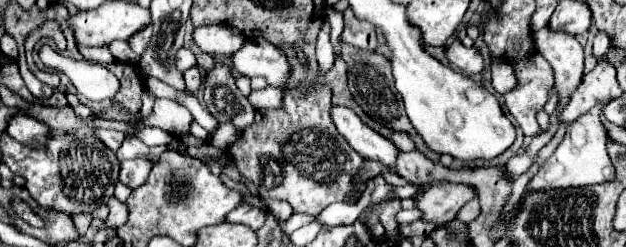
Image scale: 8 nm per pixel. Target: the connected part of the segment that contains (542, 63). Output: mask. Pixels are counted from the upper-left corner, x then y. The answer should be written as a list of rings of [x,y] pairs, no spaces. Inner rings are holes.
[[[539,52],[524,61],[512,61],[516,73],[516,87],[504,95],[506,107],[522,127],[524,135],[534,137],[540,133],[536,113],[544,109],[554,85],[554,71]]]

